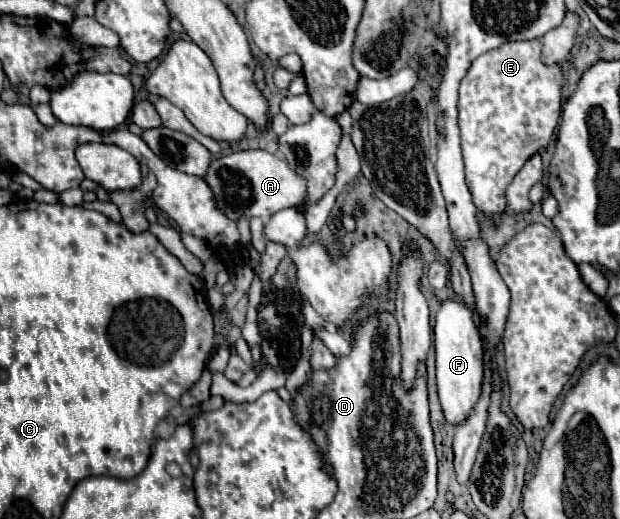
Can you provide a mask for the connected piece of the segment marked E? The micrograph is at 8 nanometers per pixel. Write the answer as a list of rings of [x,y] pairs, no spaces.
[[[516,40],[504,42],[502,46],[484,52],[478,56],[466,76],[460,82],[458,92],[458,126],[462,140],[462,156],[464,156],[464,172],[466,184],[472,194],[472,200],[478,210],[488,216],[502,214],[506,208],[504,190],[516,176],[516,172],[524,166],[524,162],[534,156],[540,148],[548,146],[558,118],[562,114],[562,64],[544,64],[542,62],[542,40]]]

